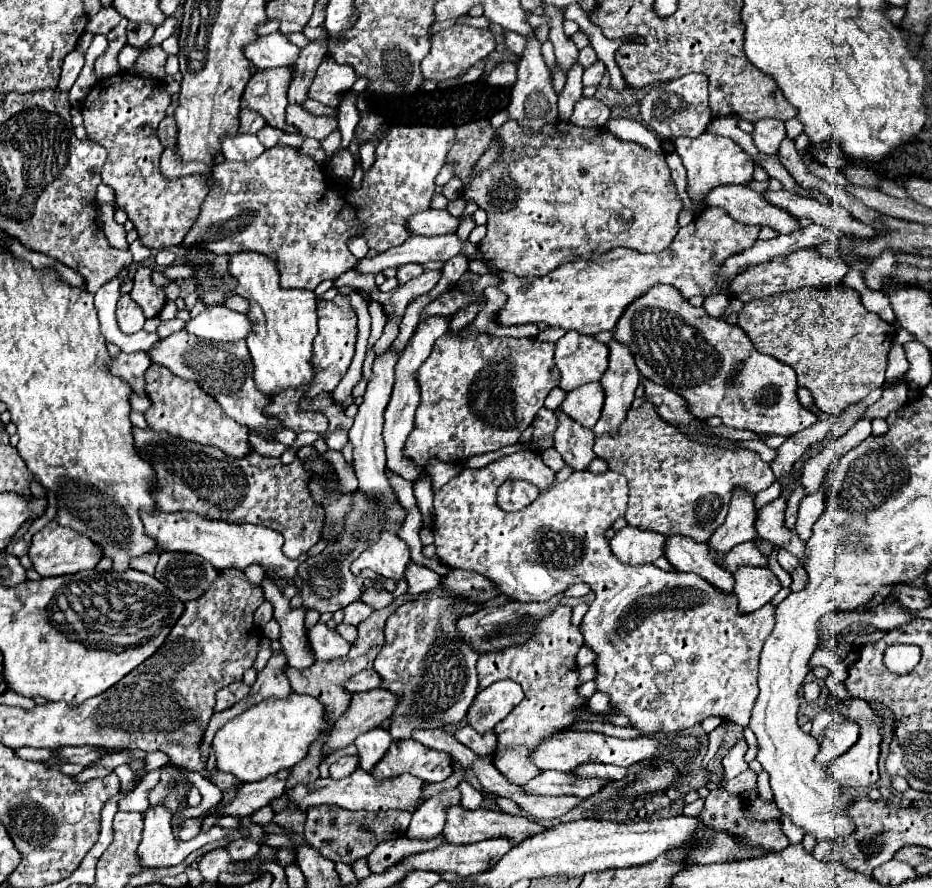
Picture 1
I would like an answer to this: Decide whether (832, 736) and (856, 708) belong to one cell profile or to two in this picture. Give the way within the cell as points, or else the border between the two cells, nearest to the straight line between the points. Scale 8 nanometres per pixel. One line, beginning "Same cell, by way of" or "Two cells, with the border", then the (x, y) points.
Two cells, with the border (828, 766), (837, 757), (847, 753), (859, 740), (860, 725), (846, 718)

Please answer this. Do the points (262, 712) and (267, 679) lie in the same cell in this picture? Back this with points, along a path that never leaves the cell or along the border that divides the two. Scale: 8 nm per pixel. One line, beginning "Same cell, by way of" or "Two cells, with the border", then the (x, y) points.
Two cells, with the border (225, 725), (231, 719), (237, 717), (237, 715), (247, 711), (249, 707), (260, 703), (263, 699), (267, 700), (269, 697), (285, 698), (292, 692)

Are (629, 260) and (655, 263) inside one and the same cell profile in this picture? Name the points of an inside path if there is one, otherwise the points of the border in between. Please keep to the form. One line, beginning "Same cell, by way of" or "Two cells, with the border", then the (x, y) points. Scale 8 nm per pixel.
Same cell, by way of (642, 260)

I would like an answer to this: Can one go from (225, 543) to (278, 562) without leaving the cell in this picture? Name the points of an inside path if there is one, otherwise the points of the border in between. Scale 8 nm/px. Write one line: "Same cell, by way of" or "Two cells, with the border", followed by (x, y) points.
Same cell, by way of (253, 552)

